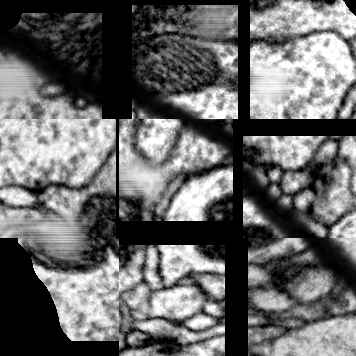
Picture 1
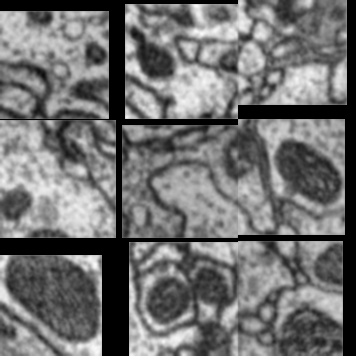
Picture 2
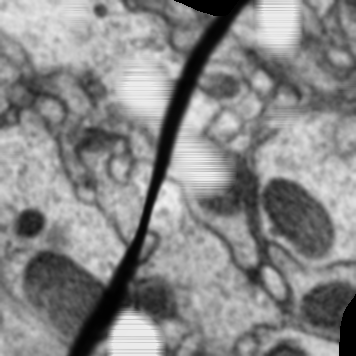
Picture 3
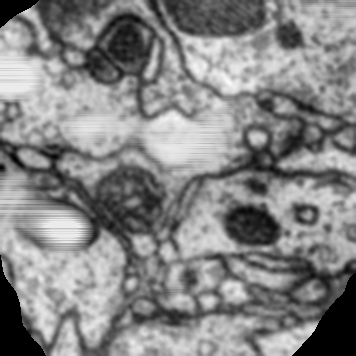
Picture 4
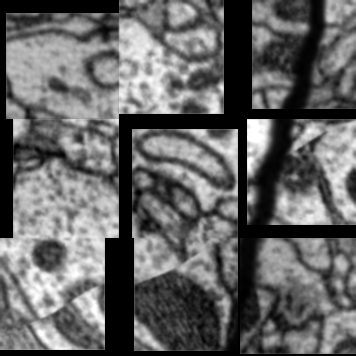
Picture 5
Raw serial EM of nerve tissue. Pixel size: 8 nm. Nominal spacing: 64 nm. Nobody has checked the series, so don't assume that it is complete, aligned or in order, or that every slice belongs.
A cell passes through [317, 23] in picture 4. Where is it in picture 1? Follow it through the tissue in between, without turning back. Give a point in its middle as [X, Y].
[191, 96]

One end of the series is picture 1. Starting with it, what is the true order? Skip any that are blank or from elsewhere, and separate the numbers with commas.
1, 4, 3, 2, 5

